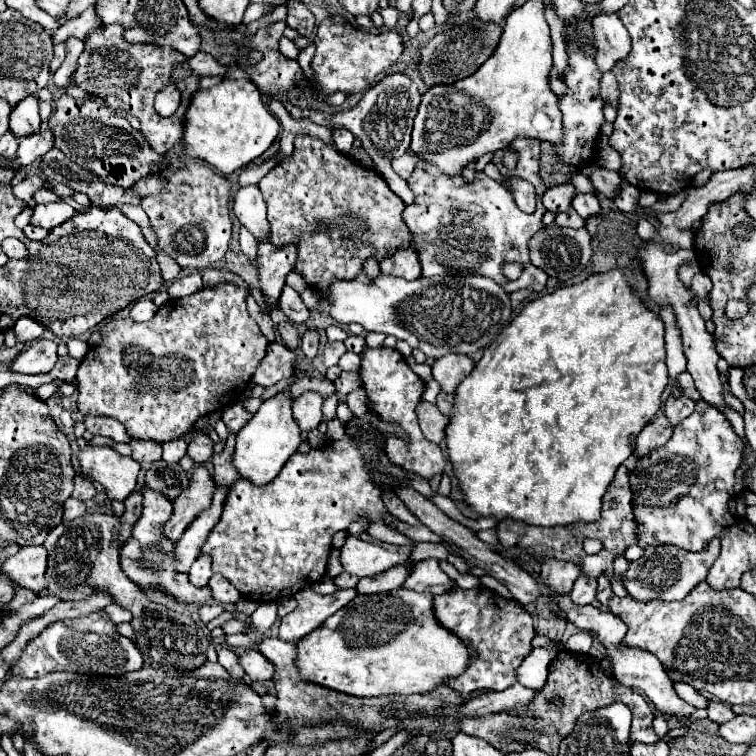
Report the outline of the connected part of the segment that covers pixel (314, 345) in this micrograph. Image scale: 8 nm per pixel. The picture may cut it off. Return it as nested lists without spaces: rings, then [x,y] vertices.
[[[307,331],[301,339],[301,349],[309,359],[313,359],[317,355],[317,349],[319,349],[319,333],[317,331]]]

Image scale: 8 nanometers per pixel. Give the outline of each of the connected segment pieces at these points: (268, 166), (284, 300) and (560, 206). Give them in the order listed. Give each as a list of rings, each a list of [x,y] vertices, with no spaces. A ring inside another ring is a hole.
[[[271,157],[271,159],[267,159],[267,161],[261,163],[261,165],[249,165],[249,167],[243,169],[243,171],[239,173],[239,177],[237,177],[239,187],[257,185],[267,171],[271,171],[277,163],[281,163],[281,161],[285,161],[285,159],[289,159],[289,157]]]
[[[289,285],[283,287],[283,293],[279,297],[279,307],[281,311],[293,321],[293,323],[305,323],[309,319],[309,309],[305,307],[305,303],[301,301],[299,293],[295,289],[291,289]]]
[[[565,183],[559,187],[547,189],[543,195],[543,205],[547,211],[559,213],[559,211],[565,211],[571,207],[571,199],[573,199],[573,185]]]

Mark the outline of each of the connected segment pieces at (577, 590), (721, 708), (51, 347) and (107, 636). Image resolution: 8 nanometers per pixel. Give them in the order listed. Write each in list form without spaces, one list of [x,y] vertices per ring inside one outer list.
[[[577,577],[569,597],[571,601],[575,601],[575,605],[591,605],[595,603],[595,595],[597,595],[597,579],[589,579],[589,577]]]
[[[709,701],[707,713],[709,713],[709,719],[713,723],[717,723],[717,725],[721,725],[725,721],[731,721],[735,717],[735,713],[731,711],[731,707],[725,705],[725,703],[719,703],[719,701]]]
[[[39,339],[33,341],[29,349],[21,351],[13,363],[11,371],[15,373],[25,373],[25,375],[35,375],[35,373],[47,373],[53,369],[57,363],[57,343]]]
[[[101,611],[87,617],[55,621],[43,629],[37,637],[33,637],[23,649],[15,667],[11,667],[13,675],[21,677],[43,677],[53,671],[75,671],[83,675],[115,675],[129,673],[143,667],[143,655],[139,649],[123,635],[119,635],[117,625]]]

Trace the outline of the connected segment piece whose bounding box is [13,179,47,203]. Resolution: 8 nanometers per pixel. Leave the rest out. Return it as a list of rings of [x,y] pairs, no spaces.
[[[25,179],[25,181],[21,181],[19,185],[13,187],[13,195],[15,195],[19,201],[29,203],[31,197],[33,197],[33,193],[39,191],[39,189],[43,189],[43,187],[47,189],[47,185],[45,185],[41,179]]]

